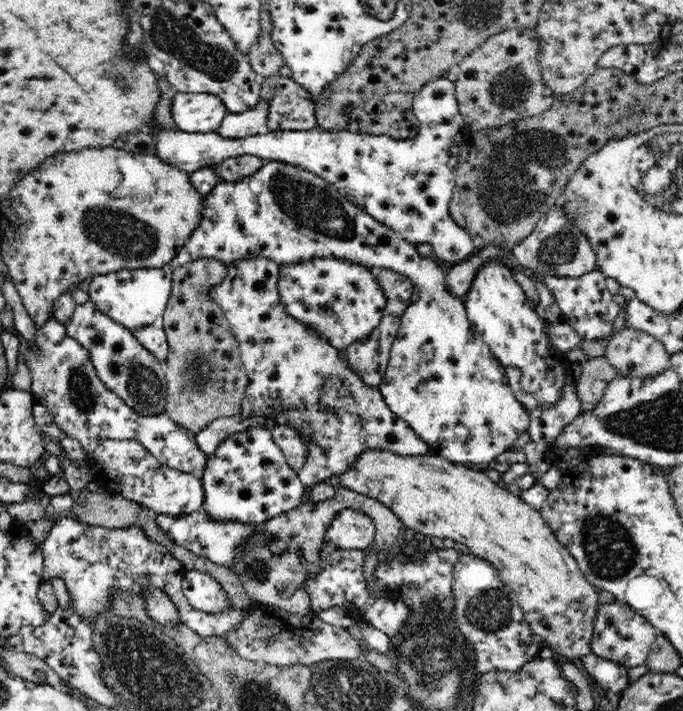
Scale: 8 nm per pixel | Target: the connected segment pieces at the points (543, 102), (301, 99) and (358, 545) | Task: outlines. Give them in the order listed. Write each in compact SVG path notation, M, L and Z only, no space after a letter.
M514 30L491 36L457 65L455 95L466 129L500 128L510 122L546 112L556 98L541 79L537 64L537 31Z
M280 74L260 78L261 102L268 106L269 132L304 131L317 127L317 99L299 82Z
M345 508L336 514L325 536L338 548L365 550L375 538L375 524L364 511Z

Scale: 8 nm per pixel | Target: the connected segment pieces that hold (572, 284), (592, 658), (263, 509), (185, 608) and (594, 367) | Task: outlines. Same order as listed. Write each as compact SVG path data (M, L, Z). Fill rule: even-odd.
M594 270L578 278L545 276L541 279L550 289L562 311L561 322L567 323L586 341L603 340L613 334L613 323L620 312L620 305L606 287L601 270Z
M593 652L581 659L588 674L595 678L605 691L621 694L628 688L628 668L596 656Z
M254 427L234 438L227 438L209 455L207 468L202 471L204 496L203 511L216 521L241 520L244 523L262 523L296 508L302 502L305 486L298 478L296 470L286 463L284 454L273 441L272 433L264 427Z
M70 494L52 496L49 500L48 513L54 515L54 526L40 545L44 557L42 578L62 578L74 611L84 621L91 624L92 618L109 611L109 606L112 606L111 596L116 589L136 595L145 582L168 593L179 608L181 622L200 636L224 637L235 631L246 618L243 609L233 608L220 615L197 611L188 603L183 593L182 582L188 570L166 546L152 541L140 525L133 524L125 529L108 529L82 524L73 519L72 505L73 498Z
M604 356L586 360L581 364L581 370L577 392L582 402L580 410L584 412L593 409L602 400L608 383L618 376L618 372Z

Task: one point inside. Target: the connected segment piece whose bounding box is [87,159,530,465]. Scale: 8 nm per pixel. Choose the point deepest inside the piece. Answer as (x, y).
(442, 379)

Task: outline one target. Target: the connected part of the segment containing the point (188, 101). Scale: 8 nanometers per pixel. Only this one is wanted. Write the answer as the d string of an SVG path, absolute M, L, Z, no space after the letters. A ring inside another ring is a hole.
M180 91L173 96L171 111L176 127L186 133L215 132L228 113L223 97L215 93Z

